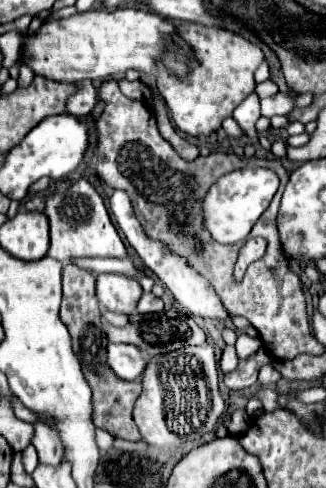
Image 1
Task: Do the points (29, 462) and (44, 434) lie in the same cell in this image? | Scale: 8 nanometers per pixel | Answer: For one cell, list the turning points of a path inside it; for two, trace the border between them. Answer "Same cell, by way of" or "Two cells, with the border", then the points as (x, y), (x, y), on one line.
Two cells, with the border (30, 445), (33, 445), (35, 447), (40, 463)

